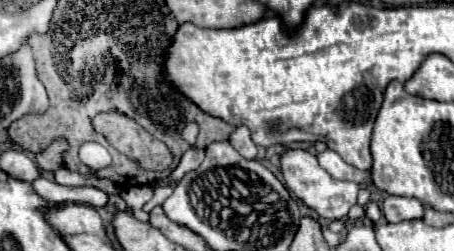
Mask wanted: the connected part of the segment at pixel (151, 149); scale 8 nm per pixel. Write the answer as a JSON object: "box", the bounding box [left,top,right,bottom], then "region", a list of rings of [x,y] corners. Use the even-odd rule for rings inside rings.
{"box":[93,113,173,171],"region":[[[99,113],[93,119],[93,125],[119,153],[139,161],[147,171],[165,171],[173,161],[173,155],[163,141],[155,139],[123,113]]]}

